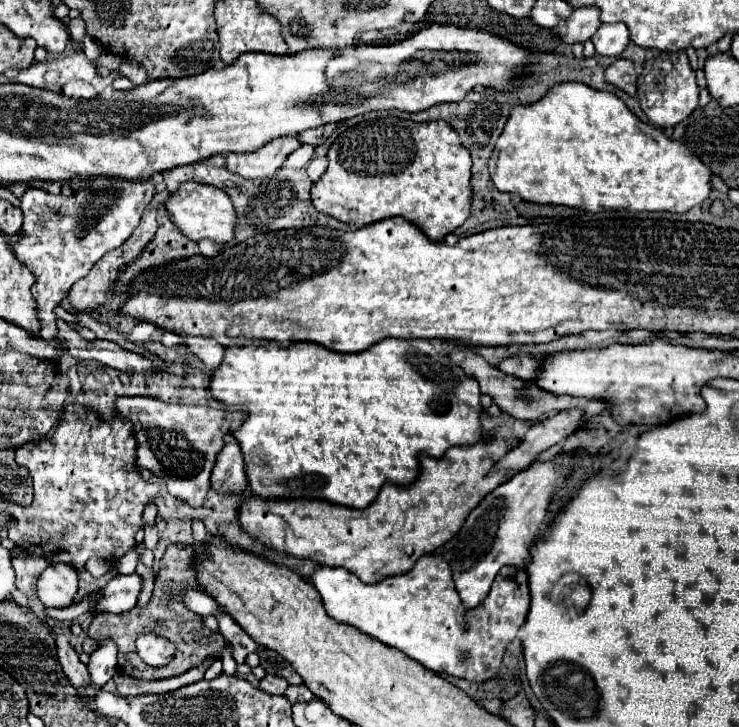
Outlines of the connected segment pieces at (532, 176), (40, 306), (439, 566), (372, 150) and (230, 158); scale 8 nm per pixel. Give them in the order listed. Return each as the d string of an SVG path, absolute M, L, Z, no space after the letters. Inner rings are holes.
M569 82L569 84L559 84L553 90L547 92L547 96L535 104L529 106L515 106L511 110L511 116L495 144L495 150L489 158L489 174L491 174L491 182L495 184L497 190L501 192L509 192L509 194L519 194L523 200L527 202L535 202L535 204L563 204L563 206L571 206L571 208L579 208L585 212L598 213L609 210L629 210L629 212L687 212L693 206L701 204L703 200L709 198L711 186L711 170L699 160L695 158L681 142L675 142L671 138L667 138L660 128L656 128L651 124L641 122L615 94L609 92L601 92L595 88L589 88L585 84L579 82Z
M97 176L87 180L87 186L73 192L69 198L53 196L39 188L27 188L21 196L23 210L23 240L15 244L15 256L33 272L33 298L37 302L37 316L41 320L41 338L57 342L57 318L53 308L67 296L69 288L109 250L119 248L137 228L145 206L151 202L155 190L151 182L119 180Z
M435 554L421 556L413 566L413 570L409 570L407 574L389 576L375 586L365 586L355 574L343 568L319 568L311 576L311 580L323 598L327 614L337 622L347 622L359 628L363 634L401 650L403 654L407 654L409 658L417 660L419 664L437 674L451 674L473 682L485 682L499 672L507 644L515 638L517 630L527 618L529 596L531 596L527 572L519 570L515 576L503 576L503 574L495 576L495 584L491 586L491 592L487 594L483 604L475 608L463 608L463 600L459 600L459 594L455 592L447 560Z
M385 116L385 118L377 118L377 120L367 120L367 122L361 122L353 128L347 128L343 130L337 140L331 144L329 148L329 154L327 154L327 160L329 160L329 166L325 170L325 174L313 184L311 188L311 202L313 206L327 214L327 216L333 216L345 224L351 224L355 228L363 228L371 222L377 222L377 220L385 220L385 218L393 218L393 216L401 216L405 220L409 220L411 224L419 226L421 232L429 238L429 240L443 240L449 232L453 232L455 228L459 228L467 218L469 218L469 206L471 206L471 186L469 186L469 180L471 180L471 156L469 156L469 150L463 148L463 144L459 142L459 136L457 132L445 122L445 120L433 120L433 122L411 122L411 120L401 120L401 118L393 118L393 116Z
M297 138L271 140L271 144L265 144L257 152L227 154L225 166L229 172L239 174L243 178L265 178L271 176L277 168L281 168L283 160L299 146L301 144Z

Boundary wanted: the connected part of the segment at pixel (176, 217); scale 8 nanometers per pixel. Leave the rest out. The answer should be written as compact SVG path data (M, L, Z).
M185 182L165 202L165 208L169 210L169 216L177 224L177 228L193 242L213 240L217 244L227 244L235 238L235 222L237 222L235 206L231 204L231 198L215 186L207 186L199 182Z

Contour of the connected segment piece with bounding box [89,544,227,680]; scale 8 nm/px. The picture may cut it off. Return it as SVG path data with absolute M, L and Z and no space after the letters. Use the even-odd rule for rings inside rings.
M169 544L167 552L161 558L161 570L157 572L157 580L155 580L155 590L153 590L153 598L149 600L149 604L145 608L133 608L121 614L111 614L111 612L99 612L93 616L93 622L89 626L89 636L97 642L101 642L103 638L113 638L115 644L119 646L119 670L127 676L133 678L141 678L141 680L159 680L159 678L171 678L171 676L179 676L199 664L205 664L207 660L215 658L219 660L223 650L225 650L225 640L221 632L213 632L203 624L203 616L191 612L181 594L185 590L201 590L199 582L197 582L197 548L195 546L187 546L187 544ZM155 632L159 636L165 636L167 640L171 640L175 644L175 656L171 660L171 664L163 666L163 668L147 668L147 664L143 664L143 660L139 660L139 654L135 652L135 640L141 634L149 634Z

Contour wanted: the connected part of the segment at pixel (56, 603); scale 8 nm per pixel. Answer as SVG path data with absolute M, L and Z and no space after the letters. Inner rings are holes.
M51 562L37 580L39 600L47 608L69 608L75 604L79 590L79 576L71 564Z

